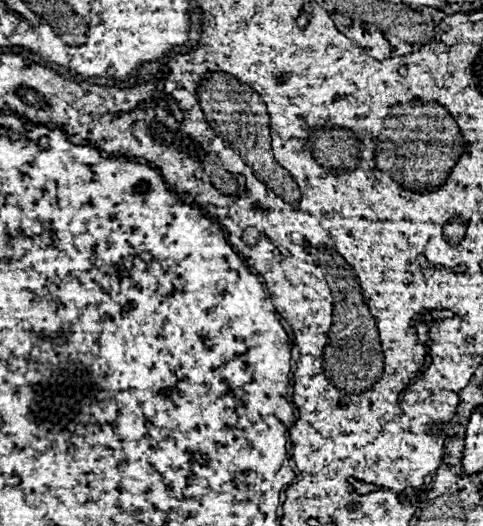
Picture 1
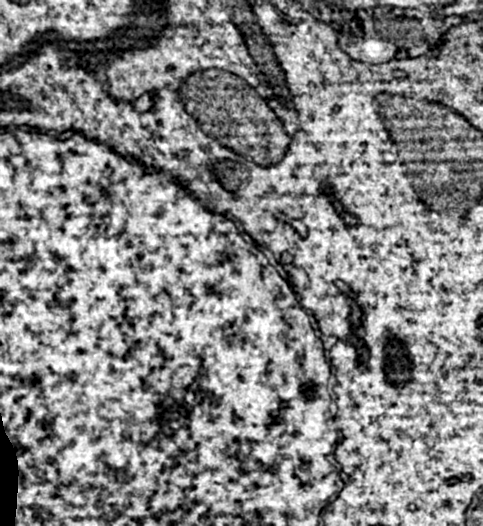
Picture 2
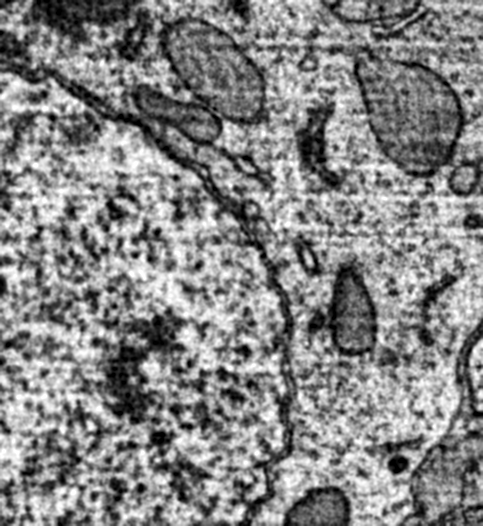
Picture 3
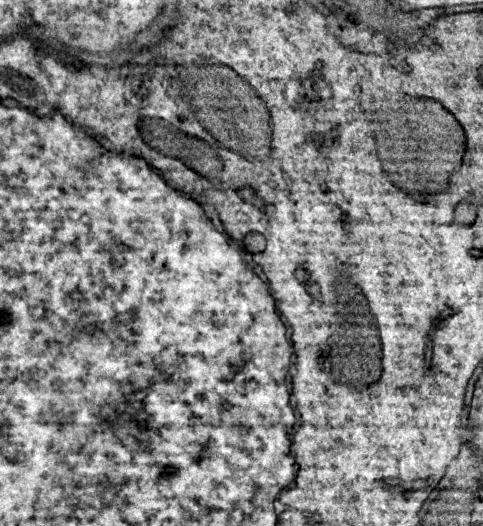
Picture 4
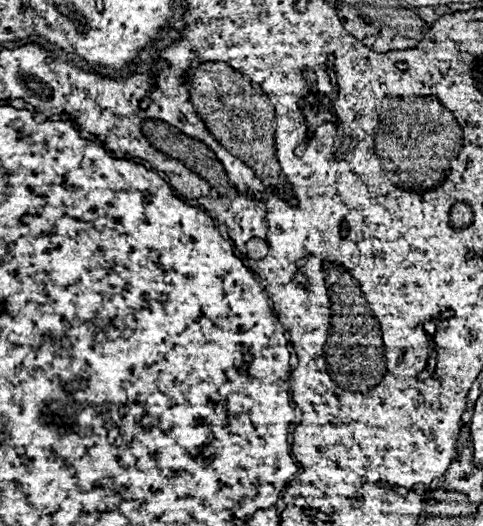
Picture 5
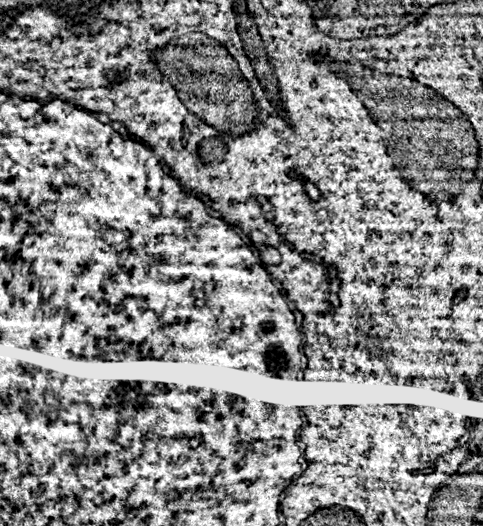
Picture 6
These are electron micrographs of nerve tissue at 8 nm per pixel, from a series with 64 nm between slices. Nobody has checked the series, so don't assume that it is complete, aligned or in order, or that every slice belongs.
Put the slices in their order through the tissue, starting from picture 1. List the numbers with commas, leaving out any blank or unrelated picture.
1, 5, 4, 3, 2, 6

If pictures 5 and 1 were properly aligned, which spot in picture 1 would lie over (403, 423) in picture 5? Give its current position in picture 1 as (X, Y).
(400, 424)

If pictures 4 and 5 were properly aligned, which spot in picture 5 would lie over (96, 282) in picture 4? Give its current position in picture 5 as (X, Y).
(97, 279)

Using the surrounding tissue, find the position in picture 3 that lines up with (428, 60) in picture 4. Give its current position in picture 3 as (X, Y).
(424, 30)

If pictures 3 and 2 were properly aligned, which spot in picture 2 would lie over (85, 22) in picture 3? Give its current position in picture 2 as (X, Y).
(110, 81)

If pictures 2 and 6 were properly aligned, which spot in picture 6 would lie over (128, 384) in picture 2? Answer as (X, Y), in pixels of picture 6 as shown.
(82, 354)

